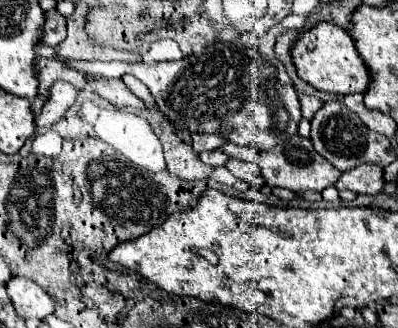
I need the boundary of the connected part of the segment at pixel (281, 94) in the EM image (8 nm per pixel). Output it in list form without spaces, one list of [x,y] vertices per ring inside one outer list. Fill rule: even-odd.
[[[289,18],[271,28],[269,34],[261,38],[261,46],[253,42],[253,36],[241,36],[235,42],[211,44],[201,52],[171,64],[163,62],[147,66],[143,62],[87,62],[65,60],[57,54],[54,58],[68,67],[109,79],[121,79],[124,74],[132,74],[149,88],[157,108],[179,132],[215,134],[217,130],[235,146],[251,146],[257,152],[265,152],[297,136],[297,126],[303,118],[293,82],[273,52],[275,36],[285,28],[293,28]]]

